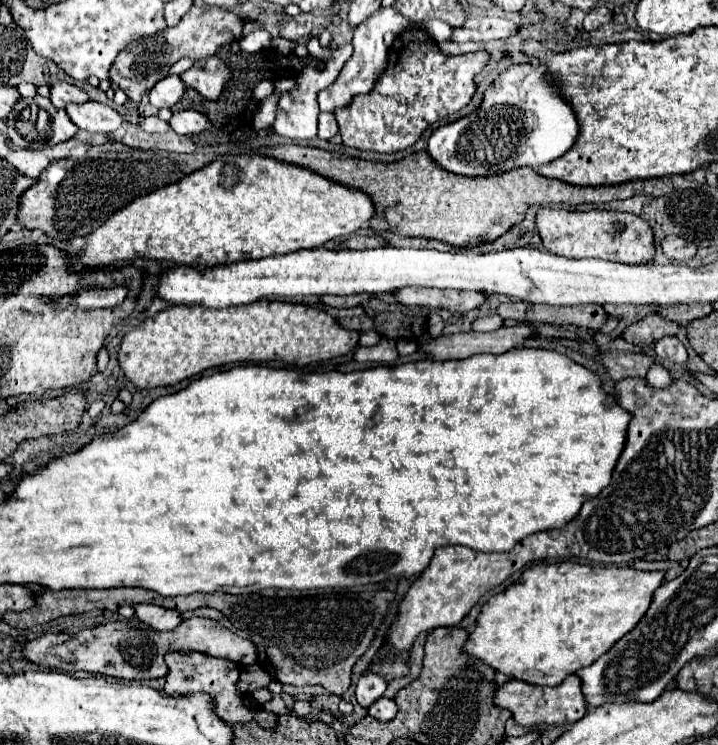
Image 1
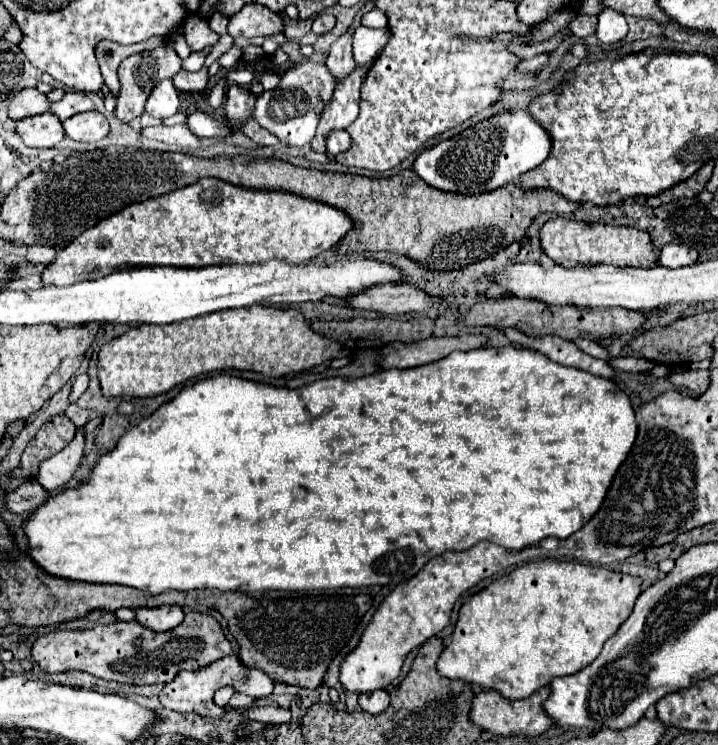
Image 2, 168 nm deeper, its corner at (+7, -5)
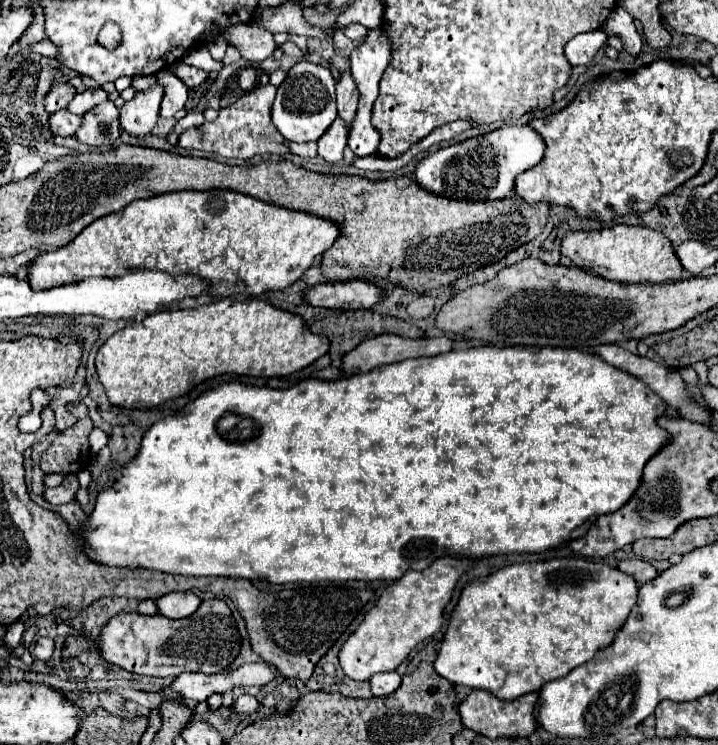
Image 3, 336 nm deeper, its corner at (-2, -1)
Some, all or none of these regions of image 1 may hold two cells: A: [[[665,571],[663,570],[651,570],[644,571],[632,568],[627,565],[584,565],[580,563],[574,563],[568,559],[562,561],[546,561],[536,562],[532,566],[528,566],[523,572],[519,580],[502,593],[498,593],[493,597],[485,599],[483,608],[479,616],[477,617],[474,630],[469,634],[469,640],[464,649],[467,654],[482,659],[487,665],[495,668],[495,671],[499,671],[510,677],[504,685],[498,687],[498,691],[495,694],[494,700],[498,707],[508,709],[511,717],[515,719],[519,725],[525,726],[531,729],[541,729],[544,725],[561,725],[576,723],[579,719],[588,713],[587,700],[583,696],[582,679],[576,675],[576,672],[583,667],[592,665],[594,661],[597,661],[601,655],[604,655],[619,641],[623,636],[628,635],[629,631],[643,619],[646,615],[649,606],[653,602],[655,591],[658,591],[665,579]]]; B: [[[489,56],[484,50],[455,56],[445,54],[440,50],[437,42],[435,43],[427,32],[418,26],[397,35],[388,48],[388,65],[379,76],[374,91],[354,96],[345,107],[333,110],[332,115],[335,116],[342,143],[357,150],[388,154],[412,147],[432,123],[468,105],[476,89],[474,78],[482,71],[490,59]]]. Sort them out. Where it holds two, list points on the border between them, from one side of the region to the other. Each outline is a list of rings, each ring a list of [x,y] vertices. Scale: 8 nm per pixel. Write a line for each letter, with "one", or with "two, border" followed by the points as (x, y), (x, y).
A: two, border (575, 674), (569, 674), (556, 686), (534, 684), (518, 678), (510, 678)
B: one

